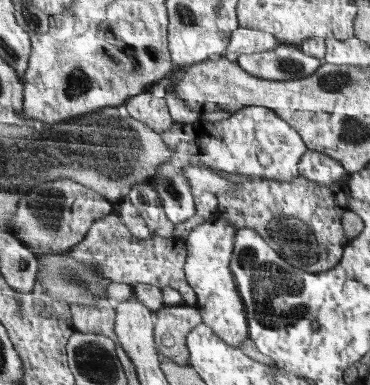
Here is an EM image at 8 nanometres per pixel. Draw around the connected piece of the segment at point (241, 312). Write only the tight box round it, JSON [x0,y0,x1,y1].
[185,216,249,347]

